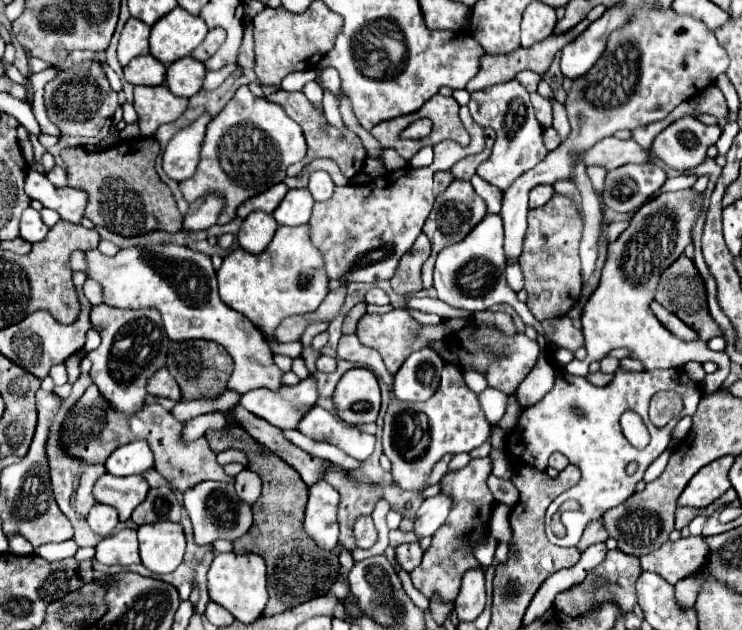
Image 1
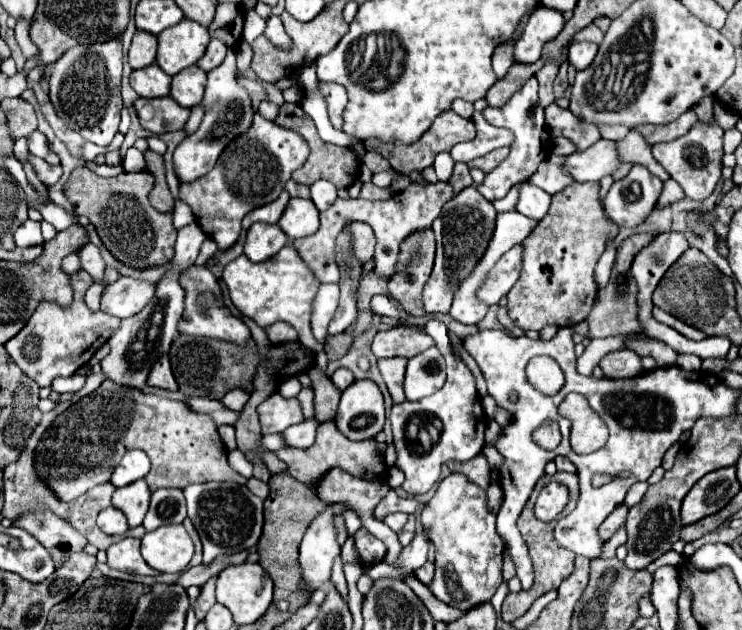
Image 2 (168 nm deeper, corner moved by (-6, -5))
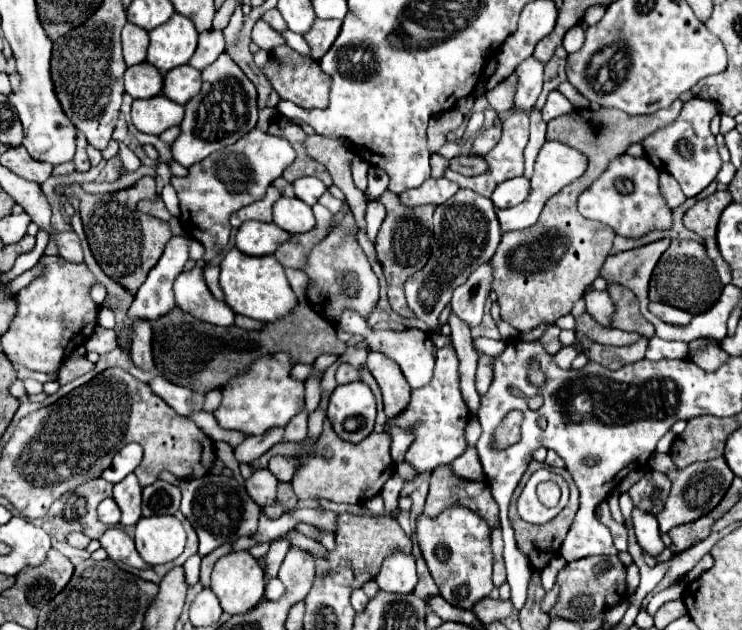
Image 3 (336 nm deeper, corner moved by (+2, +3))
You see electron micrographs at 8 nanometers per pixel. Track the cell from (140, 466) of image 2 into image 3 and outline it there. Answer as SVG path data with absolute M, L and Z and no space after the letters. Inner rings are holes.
M126 444L120 452L116 452L112 466L108 470L104 470L102 478L116 484L122 478L126 478L130 472L134 472L134 468L140 464L140 460L142 460L140 444Z

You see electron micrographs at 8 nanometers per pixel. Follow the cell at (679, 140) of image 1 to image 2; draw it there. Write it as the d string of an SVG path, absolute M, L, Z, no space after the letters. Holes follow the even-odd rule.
M698 122L696 126L692 126L684 136L666 142L666 144L656 144L652 146L652 156L664 166L664 170L670 174L670 178L674 178L686 192L688 198L692 200L706 200L722 174L722 134L724 130L720 128L720 124L714 122Z

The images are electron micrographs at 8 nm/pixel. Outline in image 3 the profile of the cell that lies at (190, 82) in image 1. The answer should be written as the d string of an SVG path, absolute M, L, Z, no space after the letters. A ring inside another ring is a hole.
M176 66L164 76L164 96L178 104L186 104L190 98L194 98L200 92L202 78L200 70L192 66Z

